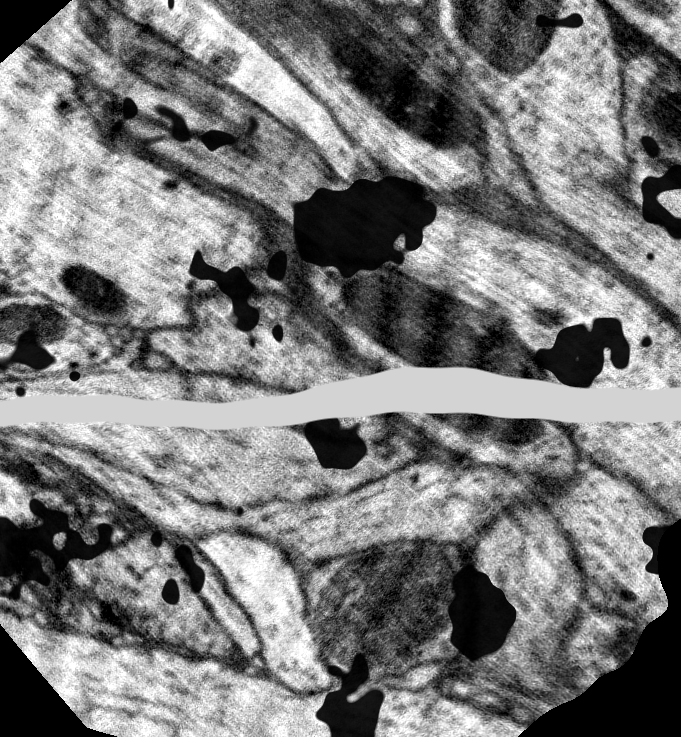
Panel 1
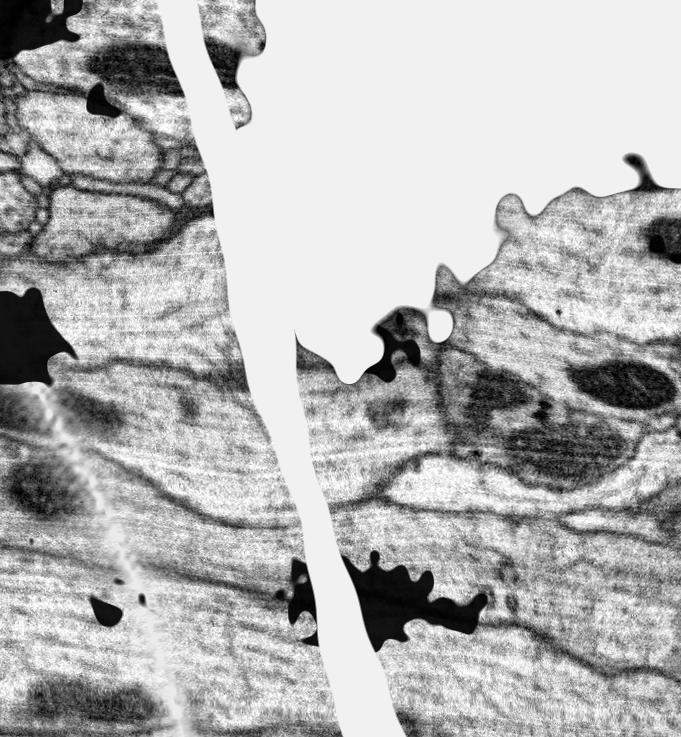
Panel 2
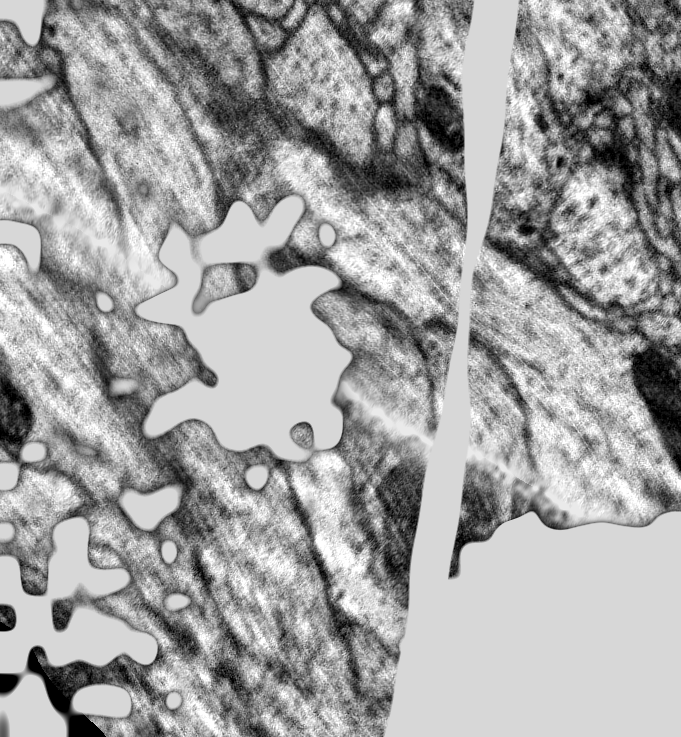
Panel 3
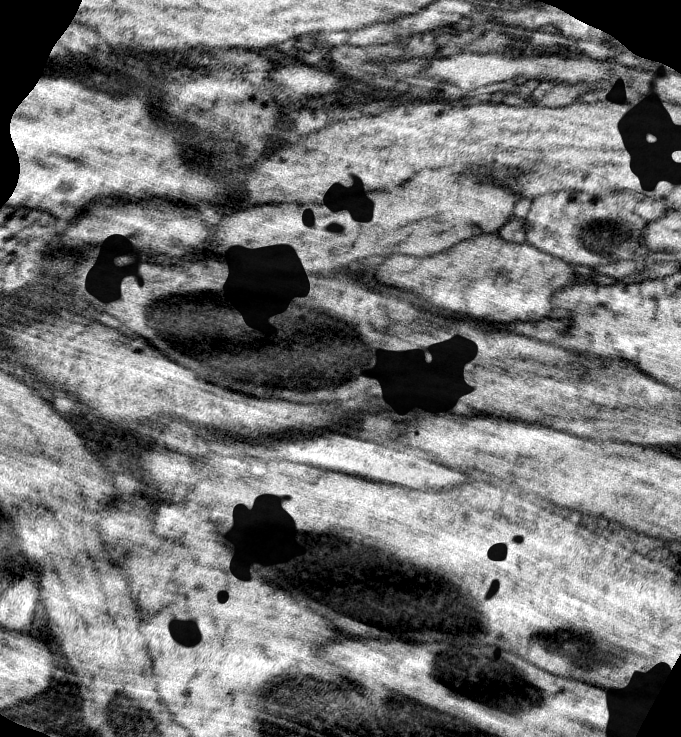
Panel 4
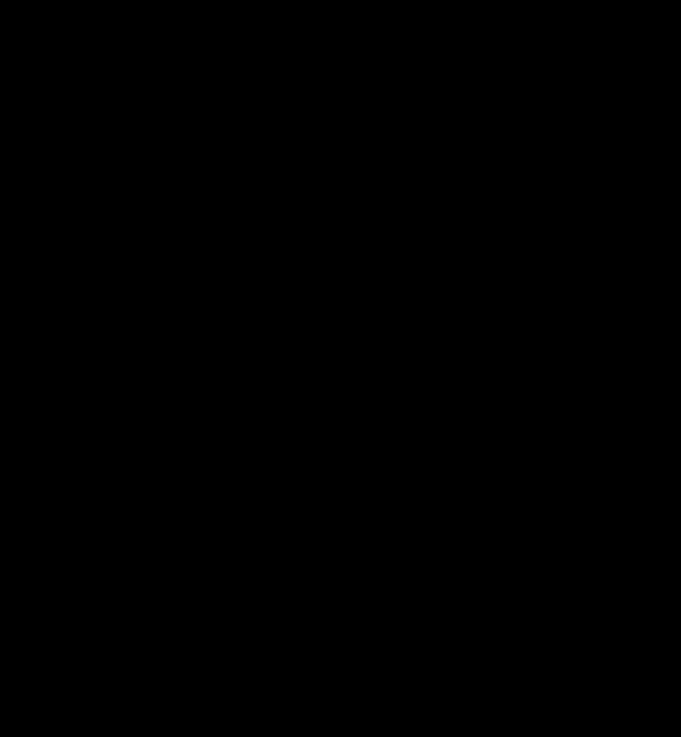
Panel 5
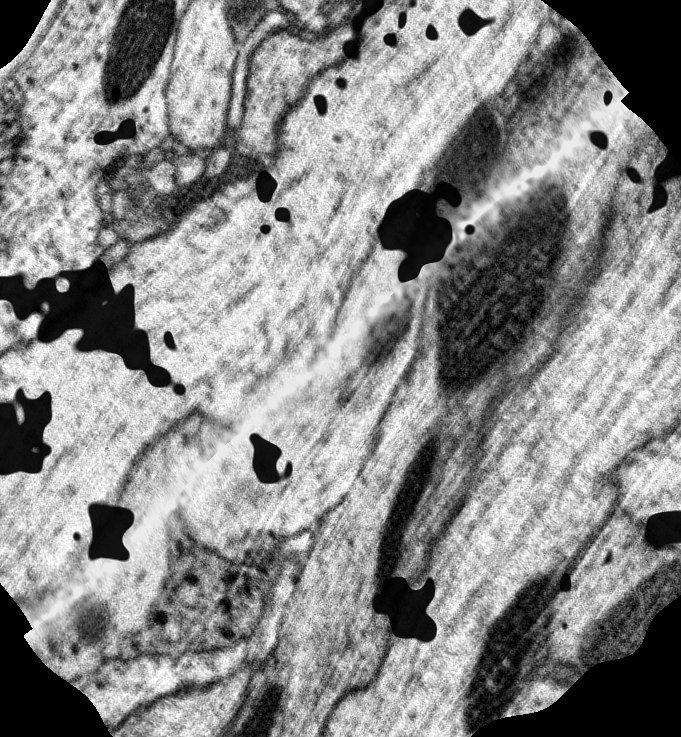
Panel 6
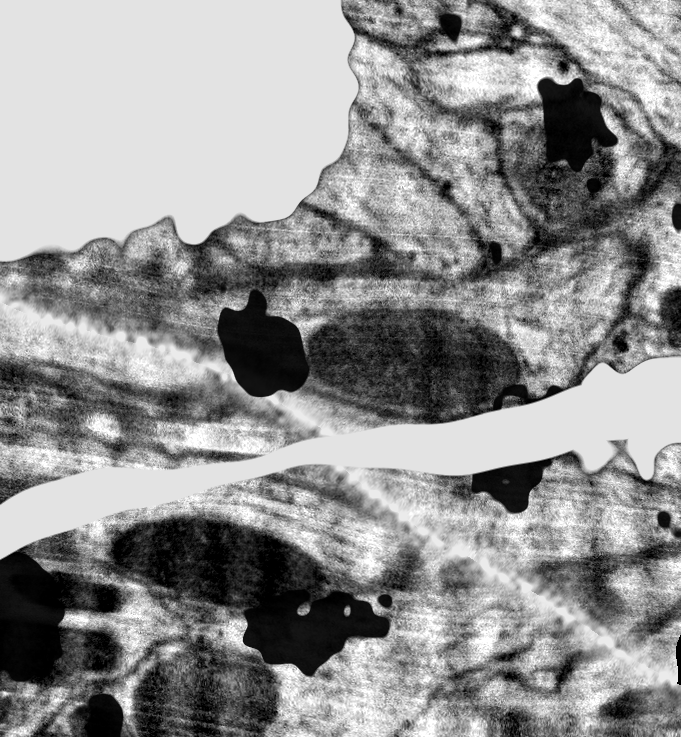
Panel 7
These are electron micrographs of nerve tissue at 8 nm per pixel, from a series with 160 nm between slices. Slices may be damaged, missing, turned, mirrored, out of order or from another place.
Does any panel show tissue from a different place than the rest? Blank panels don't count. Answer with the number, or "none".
none

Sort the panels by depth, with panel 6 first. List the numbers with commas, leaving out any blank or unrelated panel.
6, 2, 3, 4, 7, 1

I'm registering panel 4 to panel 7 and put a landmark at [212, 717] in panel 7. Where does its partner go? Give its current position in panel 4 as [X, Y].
[291, 716]

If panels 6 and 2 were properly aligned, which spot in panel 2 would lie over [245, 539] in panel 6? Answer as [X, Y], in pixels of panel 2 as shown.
[453, 434]

